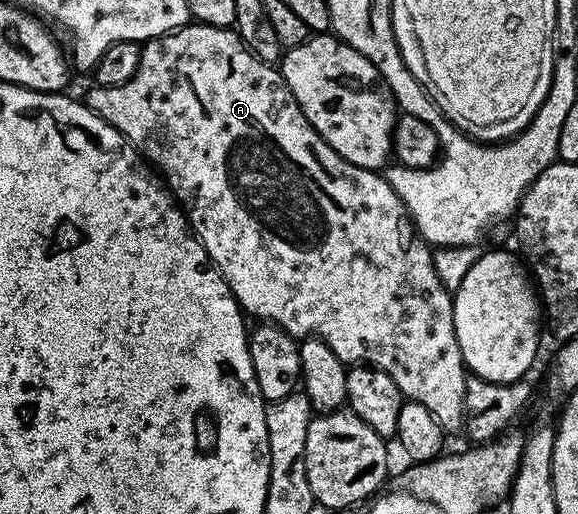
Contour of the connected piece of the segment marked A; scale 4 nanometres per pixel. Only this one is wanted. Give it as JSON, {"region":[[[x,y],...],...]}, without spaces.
{"region":[[[195,21],[179,28],[178,31],[168,31],[156,39],[146,40],[142,49],[141,65],[137,65],[137,73],[133,73],[129,81],[116,87],[92,86],[91,92],[85,96],[85,102],[93,113],[97,113],[106,123],[116,127],[148,164],[167,174],[166,186],[181,204],[183,214],[187,216],[196,239],[202,243],[207,251],[208,260],[235,294],[240,308],[248,316],[256,315],[256,320],[270,321],[282,331],[288,331],[290,335],[311,336],[325,341],[344,365],[363,364],[380,367],[382,371],[389,373],[389,377],[393,377],[404,400],[425,405],[425,409],[429,409],[429,413],[433,413],[436,421],[443,426],[444,432],[462,432],[465,427],[469,375],[465,370],[461,349],[458,347],[457,333],[454,332],[453,295],[445,289],[445,285],[441,285],[432,248],[419,238],[410,215],[403,208],[401,197],[397,197],[397,193],[387,184],[386,178],[379,171],[358,167],[338,155],[321,138],[317,129],[309,125],[305,113],[301,113],[282,74],[272,64],[261,62],[234,30],[209,27],[206,23]]]}

